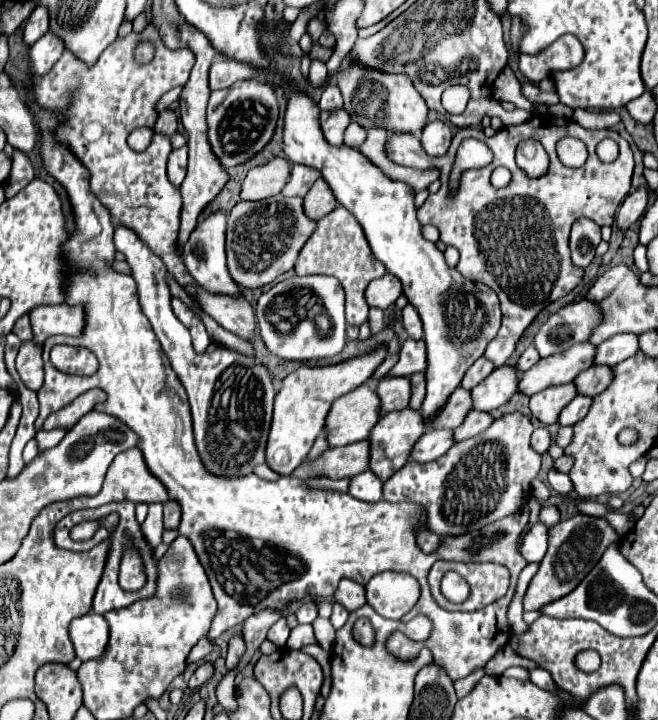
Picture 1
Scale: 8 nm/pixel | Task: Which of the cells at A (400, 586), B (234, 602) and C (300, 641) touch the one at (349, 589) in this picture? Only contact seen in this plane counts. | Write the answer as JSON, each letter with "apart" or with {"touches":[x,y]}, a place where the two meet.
{"A":{"touches":[365,594]},"B":{"touches":[350,580]},"C":"apart"}

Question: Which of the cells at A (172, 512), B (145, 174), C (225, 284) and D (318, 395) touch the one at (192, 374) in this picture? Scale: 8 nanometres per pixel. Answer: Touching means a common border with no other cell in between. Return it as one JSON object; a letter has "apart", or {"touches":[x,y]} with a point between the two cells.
{"A":"apart","B":{"touches":[144,243]},"C":"apart","D":{"touches":[270,425]}}

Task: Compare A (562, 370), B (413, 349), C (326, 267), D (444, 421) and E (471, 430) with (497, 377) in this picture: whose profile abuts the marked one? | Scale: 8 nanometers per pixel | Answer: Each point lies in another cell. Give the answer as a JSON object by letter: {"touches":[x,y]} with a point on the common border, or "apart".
{"A":{"touches":[518,382]},"B":"apart","C":"apart","D":{"touches":[471,399]},"E":{"touches":[481,410]}}

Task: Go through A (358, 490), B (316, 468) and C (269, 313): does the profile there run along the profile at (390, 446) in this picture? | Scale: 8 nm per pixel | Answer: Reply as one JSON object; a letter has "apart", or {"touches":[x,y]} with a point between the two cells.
{"A":{"touches":[376,475]},"B":{"touches":[370,453]},"C":"apart"}

